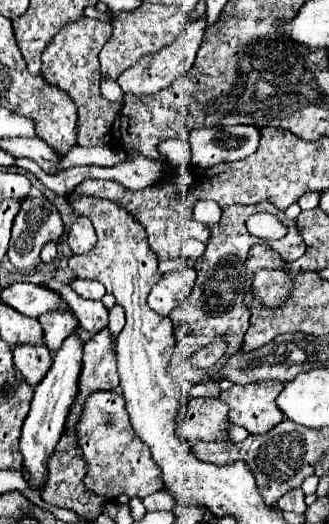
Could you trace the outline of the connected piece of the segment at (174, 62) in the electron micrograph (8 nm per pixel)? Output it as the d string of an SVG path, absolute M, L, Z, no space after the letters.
M205 17L189 19L185 23L185 29L181 31L181 35L171 45L167 45L165 49L159 49L151 57L143 57L141 61L137 61L137 65L133 65L125 73L121 73L121 77L117 79L121 89L125 93L135 93L135 95L153 95L153 93L169 87L177 77L185 75L191 69L191 65L195 61L195 55L197 55L197 49L199 49L201 41L203 41L205 27L207 27L207 19Z

